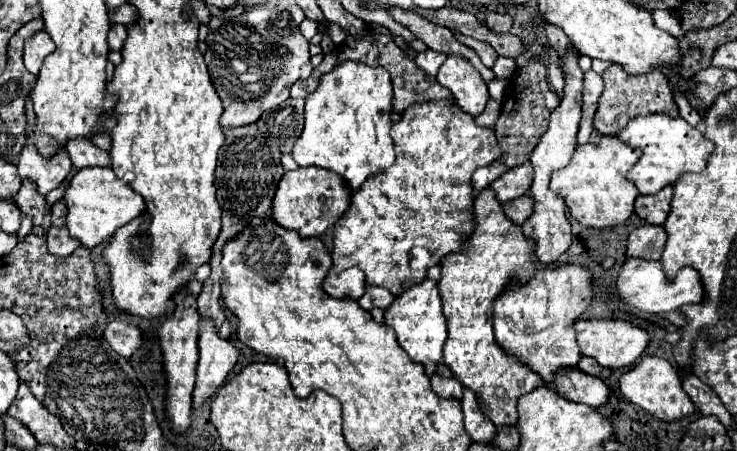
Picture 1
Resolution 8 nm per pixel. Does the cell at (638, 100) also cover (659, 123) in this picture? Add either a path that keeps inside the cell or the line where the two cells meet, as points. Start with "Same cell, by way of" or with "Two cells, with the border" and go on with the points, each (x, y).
Two cells, with the border (617, 135), (622, 131), (625, 123), (628, 123), (636, 116), (655, 113), (666, 113), (672, 118), (679, 116)

